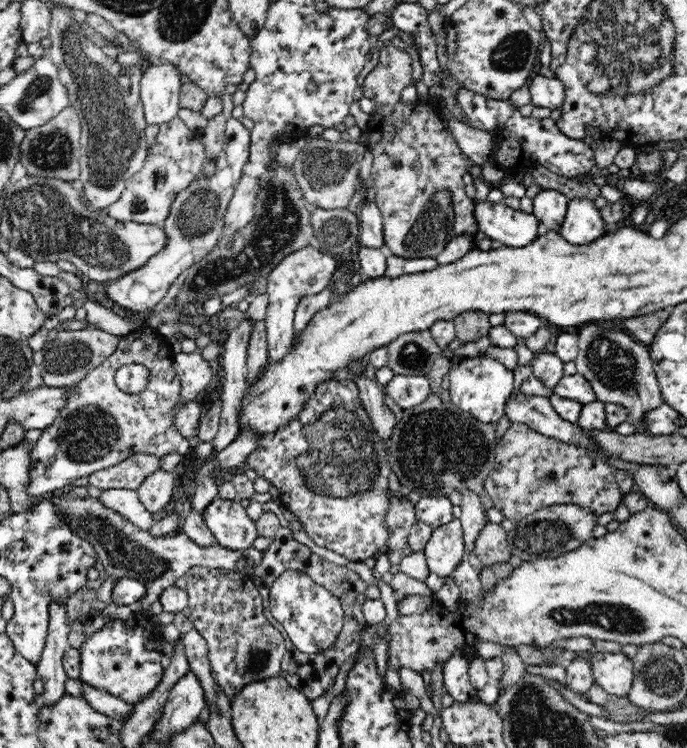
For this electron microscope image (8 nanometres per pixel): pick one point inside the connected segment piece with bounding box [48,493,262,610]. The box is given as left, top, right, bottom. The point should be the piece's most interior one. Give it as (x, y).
(157, 562)

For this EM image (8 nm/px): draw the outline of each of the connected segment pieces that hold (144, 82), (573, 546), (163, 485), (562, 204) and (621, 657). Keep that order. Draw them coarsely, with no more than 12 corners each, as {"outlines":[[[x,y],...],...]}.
{"outlines":[[[158,61],[141,75],[146,126],[178,117],[180,73]],[[552,504],[515,522],[511,554],[558,558],[593,537],[599,516]],[[158,468],[135,491],[150,513],[172,500],[177,478]],[[542,188],[532,214],[542,231],[561,226],[569,198]],[[622,652],[591,656],[595,683],[626,697],[633,663]]]}

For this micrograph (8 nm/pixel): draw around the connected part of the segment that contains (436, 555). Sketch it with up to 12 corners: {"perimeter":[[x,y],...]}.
{"perimeter":[[459,519],[434,529],[423,549],[429,570],[449,576],[462,560]]}

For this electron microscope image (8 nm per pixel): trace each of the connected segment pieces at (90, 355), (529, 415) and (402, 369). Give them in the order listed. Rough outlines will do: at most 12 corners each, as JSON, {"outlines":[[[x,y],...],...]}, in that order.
{"outlines":[[[57,329],[33,352],[46,387],[72,387],[119,336]],[[514,390],[504,406],[511,424],[596,453],[577,424],[563,420],[549,397]],[[430,330],[387,344],[394,375],[428,376],[442,352]]]}

